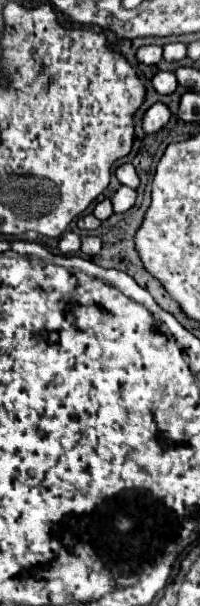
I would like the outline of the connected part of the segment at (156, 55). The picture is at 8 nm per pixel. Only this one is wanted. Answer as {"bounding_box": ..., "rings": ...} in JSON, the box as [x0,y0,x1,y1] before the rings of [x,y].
{"bounding_box":[136,46,162,64],"rings":[[[142,46],[142,48],[138,48],[136,58],[142,64],[158,64],[162,60],[162,48],[160,46]]]}

